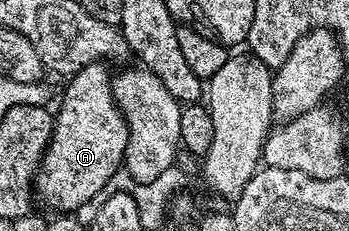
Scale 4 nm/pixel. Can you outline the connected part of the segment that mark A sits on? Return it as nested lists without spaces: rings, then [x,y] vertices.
[[[94,62],[89,64],[76,74],[70,75],[69,81],[71,82],[67,86],[67,91],[63,94],[63,103],[59,106],[59,111],[54,111],[53,117],[55,120],[55,127],[51,133],[51,139],[47,145],[47,151],[43,153],[43,159],[39,165],[39,170],[35,173],[35,189],[33,191],[34,197],[43,206],[48,206],[49,209],[55,210],[51,212],[74,212],[79,209],[81,204],[85,204],[87,200],[92,200],[93,196],[97,195],[97,192],[104,188],[108,183],[109,178],[113,176],[115,172],[121,169],[123,166],[123,157],[127,155],[127,145],[129,144],[129,128],[127,127],[127,121],[123,119],[123,113],[119,111],[119,105],[115,102],[115,97],[111,91],[111,83],[113,81],[112,71],[107,71],[108,68],[103,62]]]

